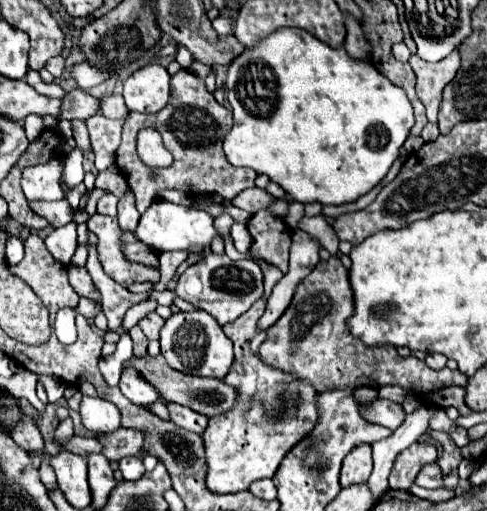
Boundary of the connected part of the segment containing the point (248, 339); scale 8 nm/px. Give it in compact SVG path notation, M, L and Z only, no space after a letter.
M261 299L251 305L249 313L243 313L239 319L223 327L225 335L235 345L235 361L225 377L225 383L239 391L241 401L237 403L237 409L211 417L205 433L201 435L207 459L205 485L211 493L223 495L247 491L253 481L273 477L285 453L305 433L309 433L317 421L317 391L307 381L297 381L297 377L289 373L265 367L257 357L257 349L265 339L265 331L257 329L257 319L263 311L265 301Z

